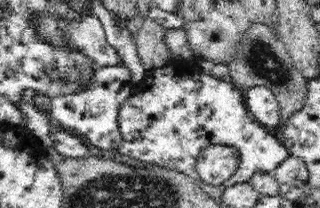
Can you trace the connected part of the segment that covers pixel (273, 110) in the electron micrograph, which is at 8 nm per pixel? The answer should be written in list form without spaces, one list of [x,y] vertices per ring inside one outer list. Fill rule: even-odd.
[[[257,84],[245,88],[244,93],[248,111],[258,123],[273,130],[279,127],[282,120],[280,108],[277,97],[270,88]]]

